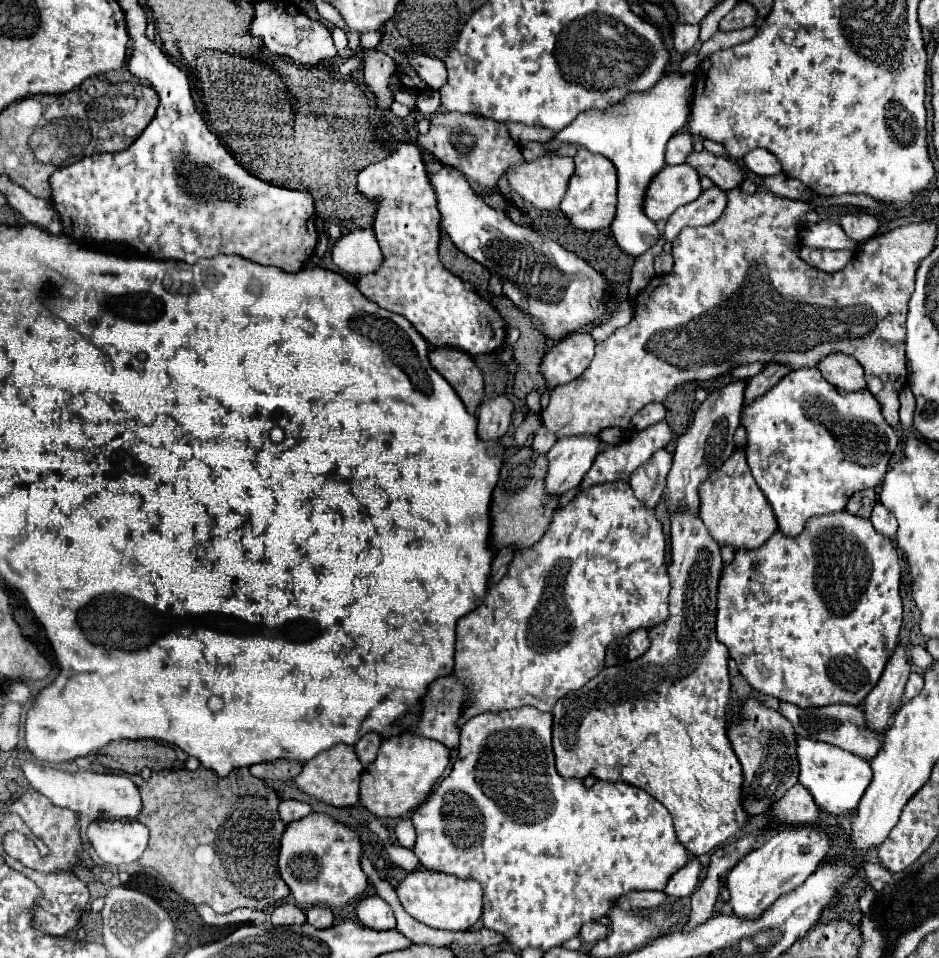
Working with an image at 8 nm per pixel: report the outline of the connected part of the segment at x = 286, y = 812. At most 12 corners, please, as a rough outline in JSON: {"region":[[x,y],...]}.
{"region":[[283,800],[279,816],[285,824],[311,812],[307,802]]}

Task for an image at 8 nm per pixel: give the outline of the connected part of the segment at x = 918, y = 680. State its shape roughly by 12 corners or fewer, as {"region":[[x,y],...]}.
{"region":[[911,672],[905,698],[911,700],[923,688],[923,676]]}

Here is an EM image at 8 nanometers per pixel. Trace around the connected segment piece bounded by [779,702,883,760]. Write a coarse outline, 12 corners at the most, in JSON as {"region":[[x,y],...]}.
{"region":[[861,706],[779,712],[799,736],[873,758],[883,734],[865,730]]}

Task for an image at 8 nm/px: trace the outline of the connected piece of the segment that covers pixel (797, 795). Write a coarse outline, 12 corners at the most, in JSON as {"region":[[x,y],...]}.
{"region":[[795,784],[773,804],[773,820],[811,824],[819,816],[809,790]]}

